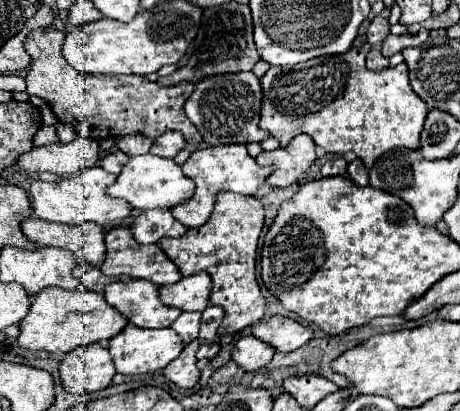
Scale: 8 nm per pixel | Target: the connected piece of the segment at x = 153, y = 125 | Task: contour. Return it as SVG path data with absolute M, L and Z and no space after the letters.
M32 31L26 39L26 51L32 57L32 65L26 79L26 93L48 101L52 111L62 123L72 123L84 137L104 139L118 135L142 133L156 139L164 131L180 131L190 145L202 141L200 133L184 113L184 101L194 91L194 85L182 81L178 85L162 87L148 81L144 75L86 75L74 71L62 55L64 31Z

